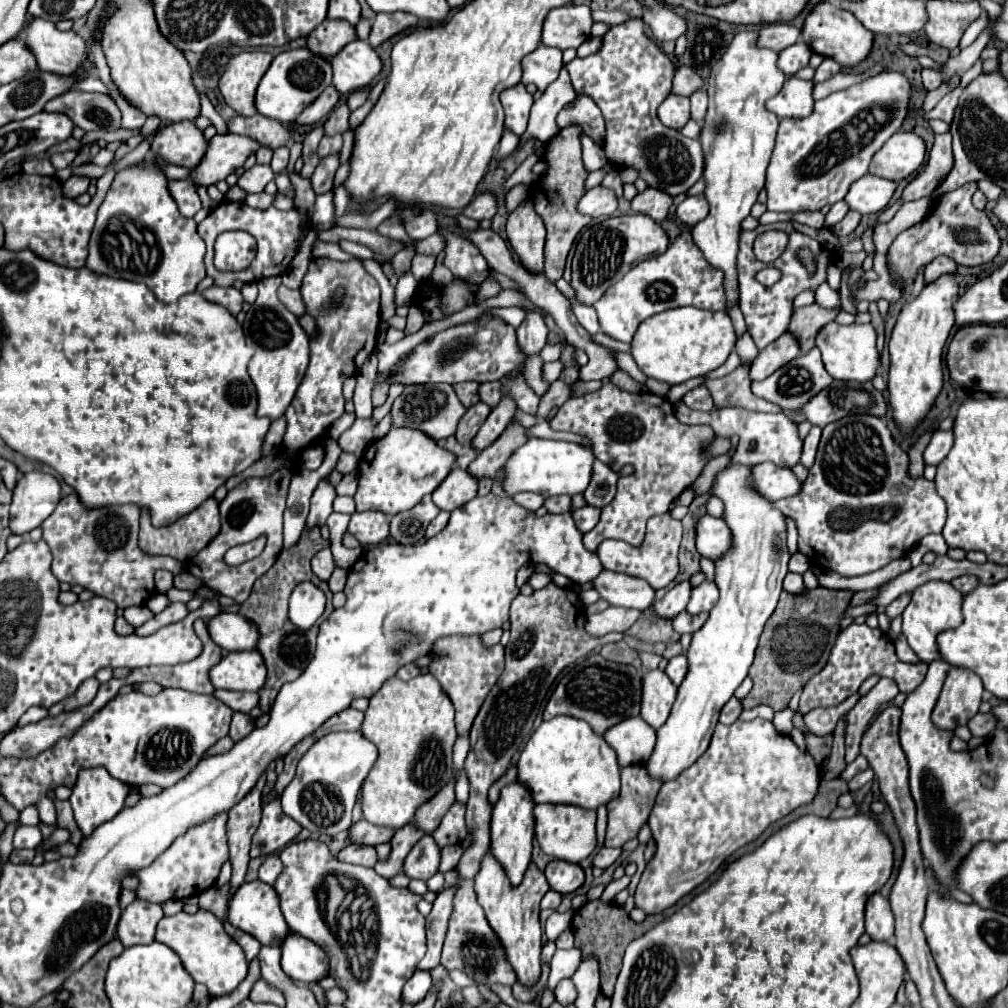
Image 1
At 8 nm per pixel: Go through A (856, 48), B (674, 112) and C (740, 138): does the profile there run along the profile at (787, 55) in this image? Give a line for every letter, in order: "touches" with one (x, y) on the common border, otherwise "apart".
A: touches (807, 45)
B: apart
C: touches (779, 67)

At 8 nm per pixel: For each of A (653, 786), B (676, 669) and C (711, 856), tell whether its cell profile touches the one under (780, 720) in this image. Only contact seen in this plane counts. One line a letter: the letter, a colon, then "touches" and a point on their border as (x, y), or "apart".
A: apart
B: apart
C: touches (778, 731)

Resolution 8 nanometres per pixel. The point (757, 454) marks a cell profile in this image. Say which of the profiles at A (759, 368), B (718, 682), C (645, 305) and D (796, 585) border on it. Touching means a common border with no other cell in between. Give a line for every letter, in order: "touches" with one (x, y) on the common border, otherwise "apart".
A: apart
B: touches (741, 463)
C: apart
D: apart

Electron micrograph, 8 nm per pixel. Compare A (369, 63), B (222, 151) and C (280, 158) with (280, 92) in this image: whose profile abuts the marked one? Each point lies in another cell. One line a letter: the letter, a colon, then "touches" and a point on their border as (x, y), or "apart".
A: touches (331, 70)
B: apart
C: apart

